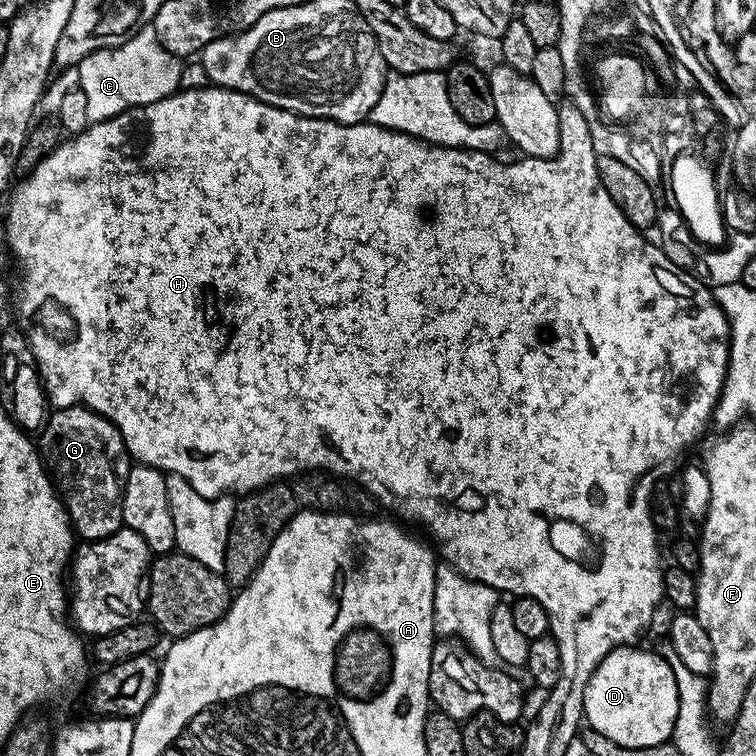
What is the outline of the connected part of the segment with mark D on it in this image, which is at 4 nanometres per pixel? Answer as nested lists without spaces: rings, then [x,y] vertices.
[[[625,646],[614,648],[590,678],[586,686],[584,699],[584,720],[587,727],[593,732],[610,738],[610,742],[618,742],[618,746],[627,748],[645,748],[667,744],[672,739],[672,728],[676,724],[678,714],[678,686],[674,682],[674,670],[660,657],[659,651],[647,652],[641,646]]]

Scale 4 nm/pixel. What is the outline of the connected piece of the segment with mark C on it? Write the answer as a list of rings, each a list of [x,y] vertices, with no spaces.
[[[150,22],[141,25],[134,35],[127,37],[113,49],[100,49],[91,52],[76,67],[78,85],[86,94],[87,118],[91,123],[109,120],[127,108],[148,105],[150,102],[160,101],[164,97],[172,96],[180,87],[182,78],[181,59],[172,56],[161,47],[157,38],[157,31]]]

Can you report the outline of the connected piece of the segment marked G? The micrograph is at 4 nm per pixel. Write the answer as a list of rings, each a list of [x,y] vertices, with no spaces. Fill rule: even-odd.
[[[77,406],[53,411],[39,436],[38,451],[54,477],[75,535],[84,542],[100,542],[96,540],[107,541],[121,531],[124,515],[120,501],[124,499],[130,457],[119,430],[100,413]]]

